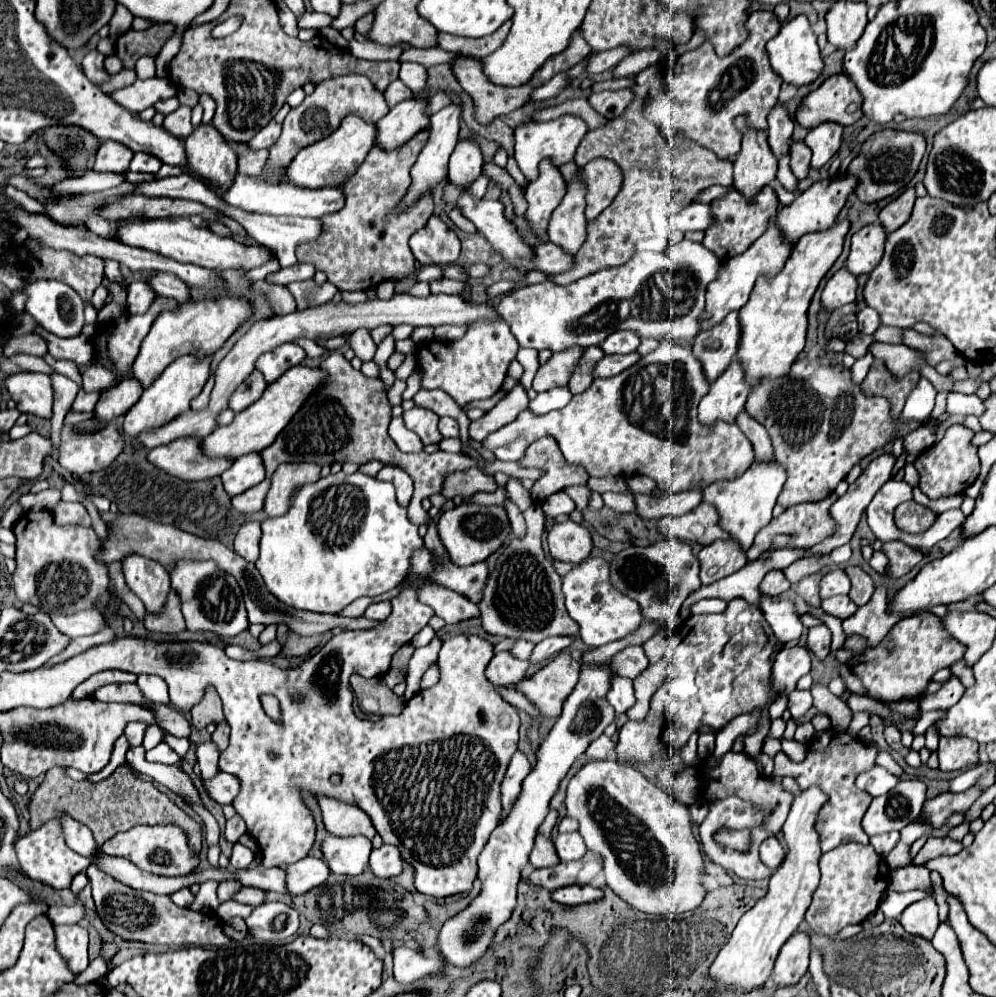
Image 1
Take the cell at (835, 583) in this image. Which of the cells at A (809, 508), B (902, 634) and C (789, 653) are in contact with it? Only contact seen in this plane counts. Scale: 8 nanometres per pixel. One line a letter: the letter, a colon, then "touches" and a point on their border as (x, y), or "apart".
A: apart
B: apart
C: apart

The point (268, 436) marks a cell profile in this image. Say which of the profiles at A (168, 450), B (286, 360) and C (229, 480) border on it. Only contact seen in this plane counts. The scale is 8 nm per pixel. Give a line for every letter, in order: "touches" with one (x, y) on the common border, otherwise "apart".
A: touches (210, 457)
B: touches (283, 372)
C: touches (247, 452)

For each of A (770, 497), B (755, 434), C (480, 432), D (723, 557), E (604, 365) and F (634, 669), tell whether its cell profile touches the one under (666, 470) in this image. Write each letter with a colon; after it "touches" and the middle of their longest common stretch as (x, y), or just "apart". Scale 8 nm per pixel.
A: touches (729, 479)
B: touches (747, 439)
C: touches (505, 424)
D: apart
E: touches (620, 371)
F: apart

